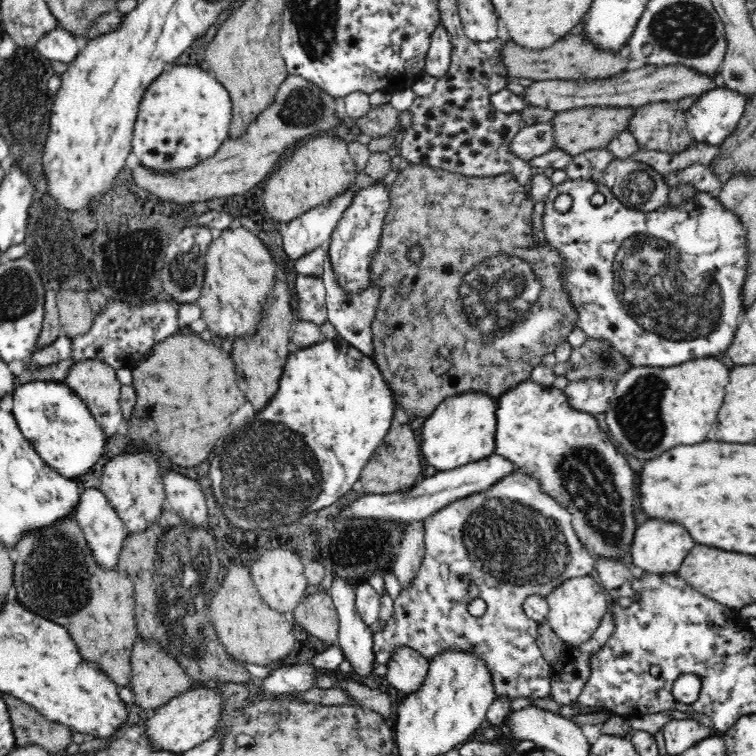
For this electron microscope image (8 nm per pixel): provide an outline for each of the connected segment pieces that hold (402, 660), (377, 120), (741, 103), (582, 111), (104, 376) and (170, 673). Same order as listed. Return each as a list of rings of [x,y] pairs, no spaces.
[[[396,645],[388,657],[385,679],[403,693],[416,690],[428,670],[428,659],[418,651],[404,645]]]
[[[385,103],[374,107],[362,118],[356,120],[356,124],[362,133],[373,138],[382,138],[388,134],[398,123],[401,112],[392,105]]]
[[[726,86],[703,93],[685,111],[686,128],[694,142],[722,145],[738,126],[749,98]]]
[[[584,106],[584,108],[571,108],[553,117],[554,140],[558,148],[570,153],[570,155],[592,149],[606,149],[607,144],[616,138],[619,132],[626,131],[634,116],[636,108],[625,106],[624,108],[602,108],[602,106]]]
[[[99,359],[75,360],[63,382],[88,405],[92,416],[103,429],[103,432],[112,436],[116,432],[116,426],[123,418],[120,406],[121,384],[115,371],[106,362]]]
[[[138,637],[131,650],[131,679],[129,685],[135,694],[135,702],[150,714],[170,698],[178,693],[184,693],[191,688],[194,681],[186,674],[184,667],[178,663],[178,659],[168,653],[164,646],[160,646],[156,639],[144,639]]]

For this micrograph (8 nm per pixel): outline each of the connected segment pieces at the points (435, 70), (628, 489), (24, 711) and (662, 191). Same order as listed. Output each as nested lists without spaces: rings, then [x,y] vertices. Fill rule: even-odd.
[[[440,24],[432,34],[432,42],[425,60],[425,75],[436,79],[446,76],[450,68],[452,50],[451,38]]]
[[[530,378],[518,386],[506,390],[497,398],[495,453],[509,460],[518,471],[531,475],[540,488],[570,514],[576,538],[591,553],[591,557],[614,562],[626,562],[631,555],[636,532],[634,498],[636,498],[636,474],[628,460],[616,445],[610,442],[598,420],[590,413],[572,408],[563,390],[543,387]]]
[[[2,694],[2,698],[8,706],[10,722],[14,724],[12,730],[14,730],[16,746],[40,745],[50,754],[56,755],[66,751],[64,750],[66,744],[72,744],[70,727],[40,716],[26,702],[20,702],[8,694]]]
[[[614,157],[603,168],[598,179],[615,194],[616,199],[624,206],[642,212],[652,212],[652,210],[659,209],[667,202],[671,190],[668,181],[657,170],[632,158],[619,159]]]

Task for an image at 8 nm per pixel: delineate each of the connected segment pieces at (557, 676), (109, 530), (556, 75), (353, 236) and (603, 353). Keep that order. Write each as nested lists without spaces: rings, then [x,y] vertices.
[[[603,618],[592,636],[579,645],[565,645],[563,656],[558,657],[551,667],[549,698],[560,707],[577,702],[590,670],[590,656],[609,638],[614,630],[614,622]]]
[[[84,487],[78,498],[78,502],[76,506],[73,506],[71,514],[76,517],[76,521],[82,527],[84,537],[88,541],[88,546],[93,550],[94,557],[98,559],[98,563],[103,568],[108,568],[109,570],[116,569],[119,550],[126,535],[129,533],[128,527],[126,527],[124,521],[117,515],[114,507],[110,505],[108,497],[98,487]]]
[[[563,36],[550,46],[541,49],[529,49],[514,42],[507,40],[499,48],[499,57],[504,65],[506,74],[513,78],[528,78],[535,82],[548,79],[576,80],[576,78],[610,78],[618,72],[622,72],[627,62],[616,52],[602,52],[594,48],[587,40],[580,36]]]
[[[382,183],[360,189],[332,231],[327,256],[336,282],[346,295],[360,293],[372,286],[370,264],[372,264],[376,250],[380,245],[384,220],[389,206],[389,189],[384,187]]]
[[[586,340],[580,347],[573,348],[566,362],[566,376],[571,381],[585,378],[617,378],[630,370],[624,357],[605,344],[607,340]]]

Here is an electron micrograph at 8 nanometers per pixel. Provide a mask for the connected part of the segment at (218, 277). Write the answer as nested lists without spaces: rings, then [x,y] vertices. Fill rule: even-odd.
[[[242,226],[215,232],[205,250],[204,266],[200,298],[193,304],[201,309],[206,328],[218,336],[232,336],[232,340],[248,338],[260,322],[264,298],[268,298],[266,294],[280,271],[265,237],[257,237]]]

